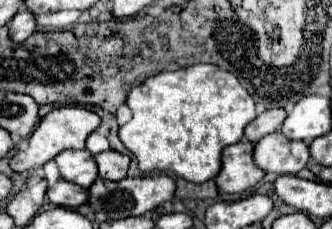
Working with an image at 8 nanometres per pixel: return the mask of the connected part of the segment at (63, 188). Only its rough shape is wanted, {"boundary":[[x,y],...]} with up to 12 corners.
{"boundary":[[61,179],[47,197],[59,207],[87,203],[85,189]]}

